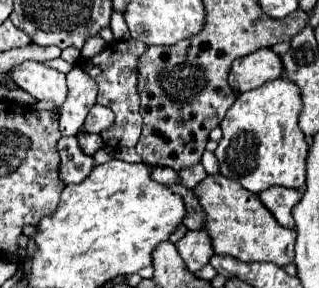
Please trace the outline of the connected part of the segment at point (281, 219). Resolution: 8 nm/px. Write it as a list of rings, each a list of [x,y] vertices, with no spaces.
[[[267,189],[265,193],[259,193],[259,199],[273,213],[279,225],[289,227],[289,229],[295,227],[291,209],[301,199],[301,193],[297,189]]]

